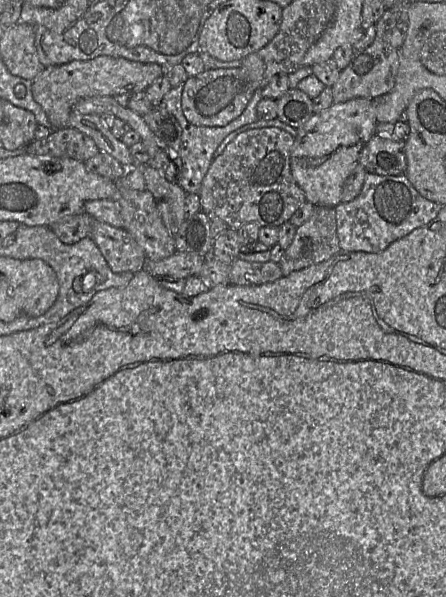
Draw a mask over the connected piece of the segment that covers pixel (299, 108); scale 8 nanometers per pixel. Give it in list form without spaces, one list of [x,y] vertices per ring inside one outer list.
[[[289,88],[276,102],[277,118],[295,129],[314,114],[312,99],[298,88]]]

